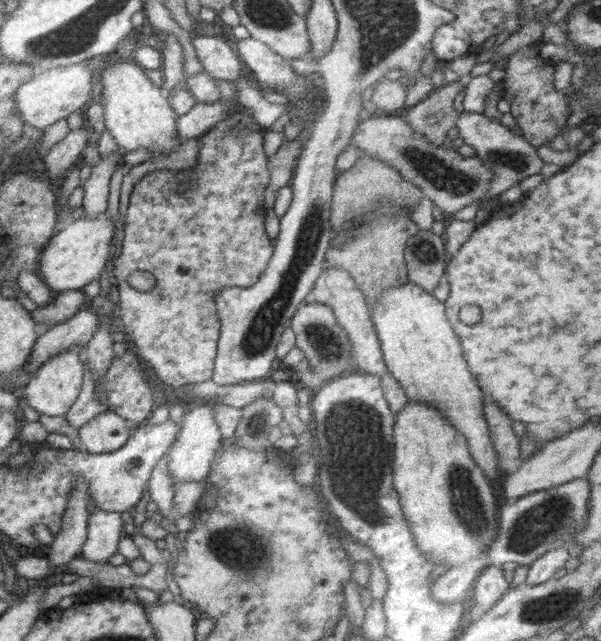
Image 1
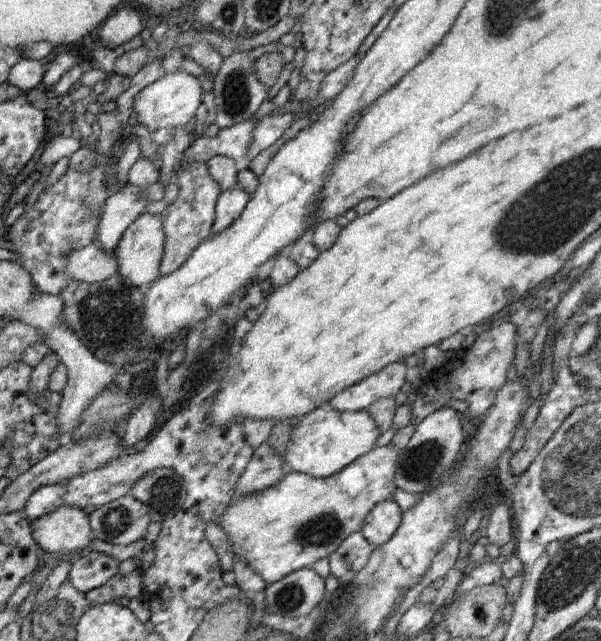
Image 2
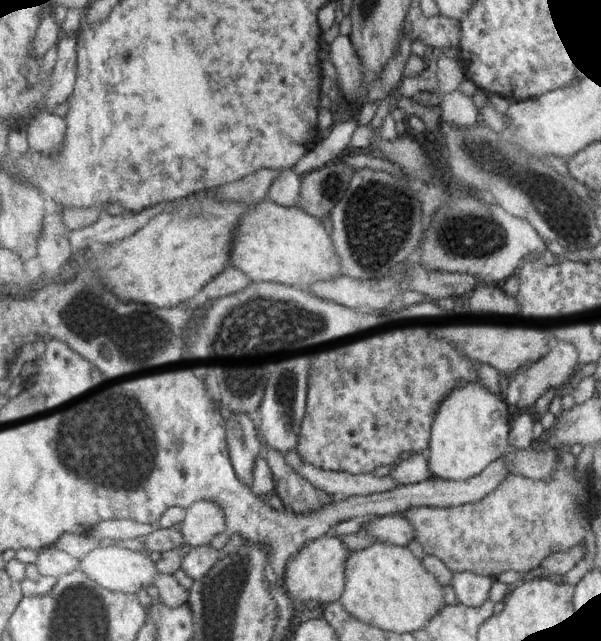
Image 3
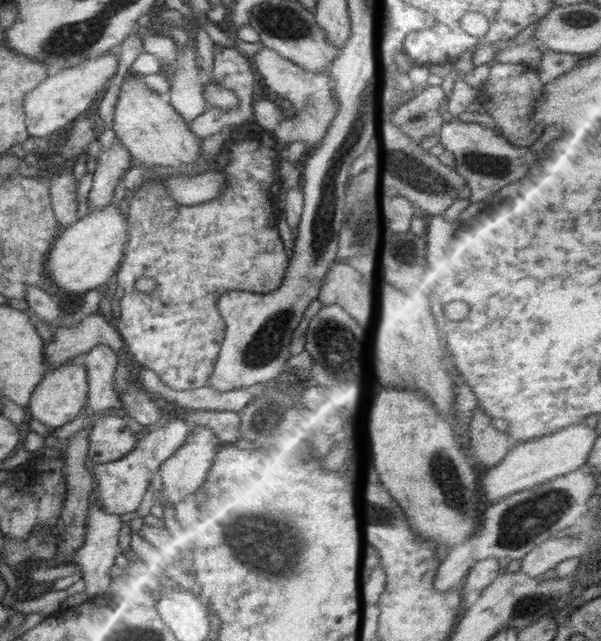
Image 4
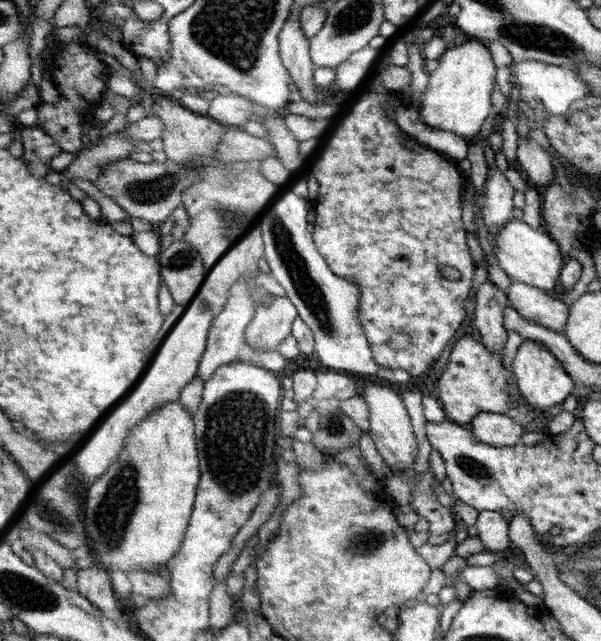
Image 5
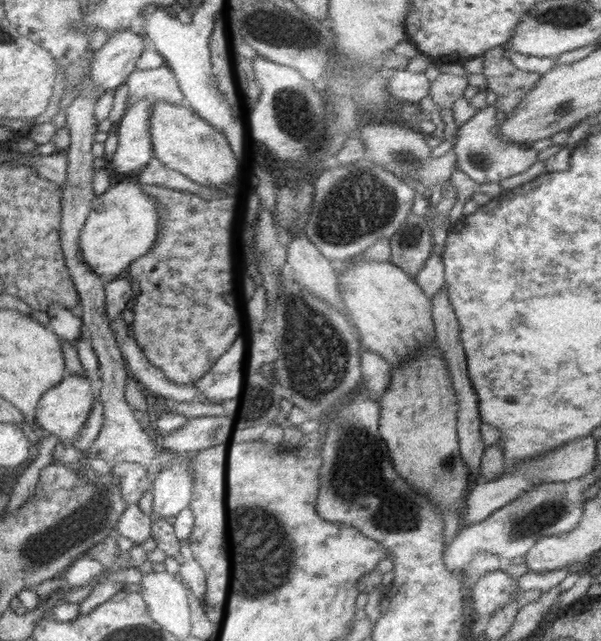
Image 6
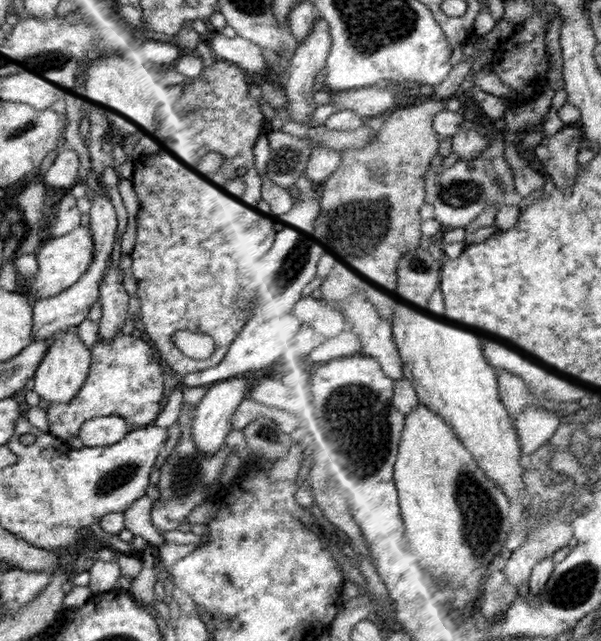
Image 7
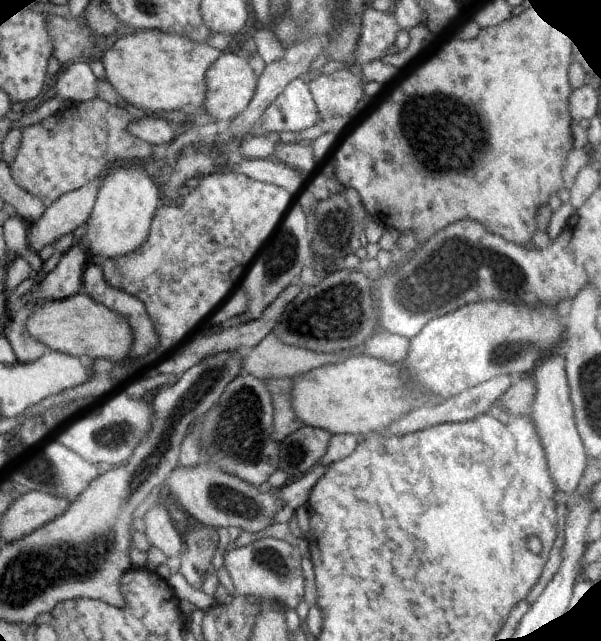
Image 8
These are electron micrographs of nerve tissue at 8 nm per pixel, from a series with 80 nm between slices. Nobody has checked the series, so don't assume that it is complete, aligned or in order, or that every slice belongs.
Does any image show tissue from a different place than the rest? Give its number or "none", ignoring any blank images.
2

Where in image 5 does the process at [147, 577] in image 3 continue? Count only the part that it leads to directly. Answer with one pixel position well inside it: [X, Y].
[417, 638]

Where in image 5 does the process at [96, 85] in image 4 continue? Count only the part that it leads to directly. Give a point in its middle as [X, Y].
[544, 85]

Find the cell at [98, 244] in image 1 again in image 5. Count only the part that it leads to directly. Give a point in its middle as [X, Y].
[530, 256]

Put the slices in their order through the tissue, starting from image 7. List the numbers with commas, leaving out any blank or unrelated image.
7, 5, 1, 4, 8, 6, 3

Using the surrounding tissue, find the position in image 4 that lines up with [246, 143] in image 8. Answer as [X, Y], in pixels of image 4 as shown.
[114, 384]

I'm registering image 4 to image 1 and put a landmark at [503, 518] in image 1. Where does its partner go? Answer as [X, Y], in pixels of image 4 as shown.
[493, 513]

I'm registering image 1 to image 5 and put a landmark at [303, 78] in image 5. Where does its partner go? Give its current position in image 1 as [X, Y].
[312, 65]

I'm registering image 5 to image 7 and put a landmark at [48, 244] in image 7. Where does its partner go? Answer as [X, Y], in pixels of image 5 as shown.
[555, 245]

